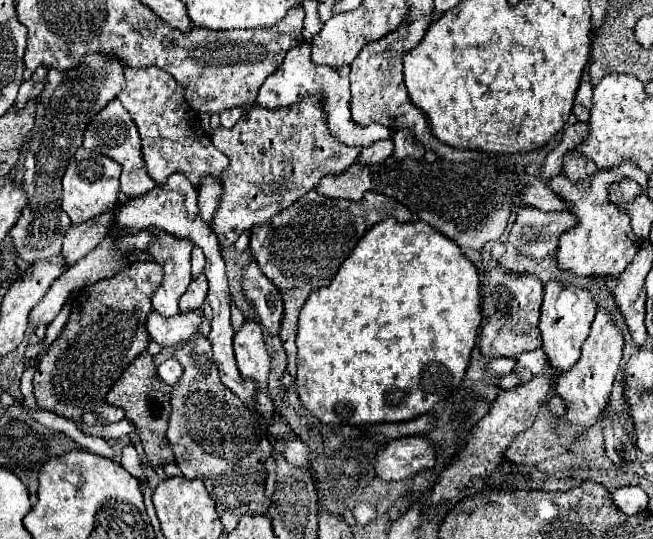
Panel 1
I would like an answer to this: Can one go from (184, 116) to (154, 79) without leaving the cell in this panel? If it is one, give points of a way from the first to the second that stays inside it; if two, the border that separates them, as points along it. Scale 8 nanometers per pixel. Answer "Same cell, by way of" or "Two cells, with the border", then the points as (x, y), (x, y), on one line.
Same cell, by way of (172, 118), (165, 107)

